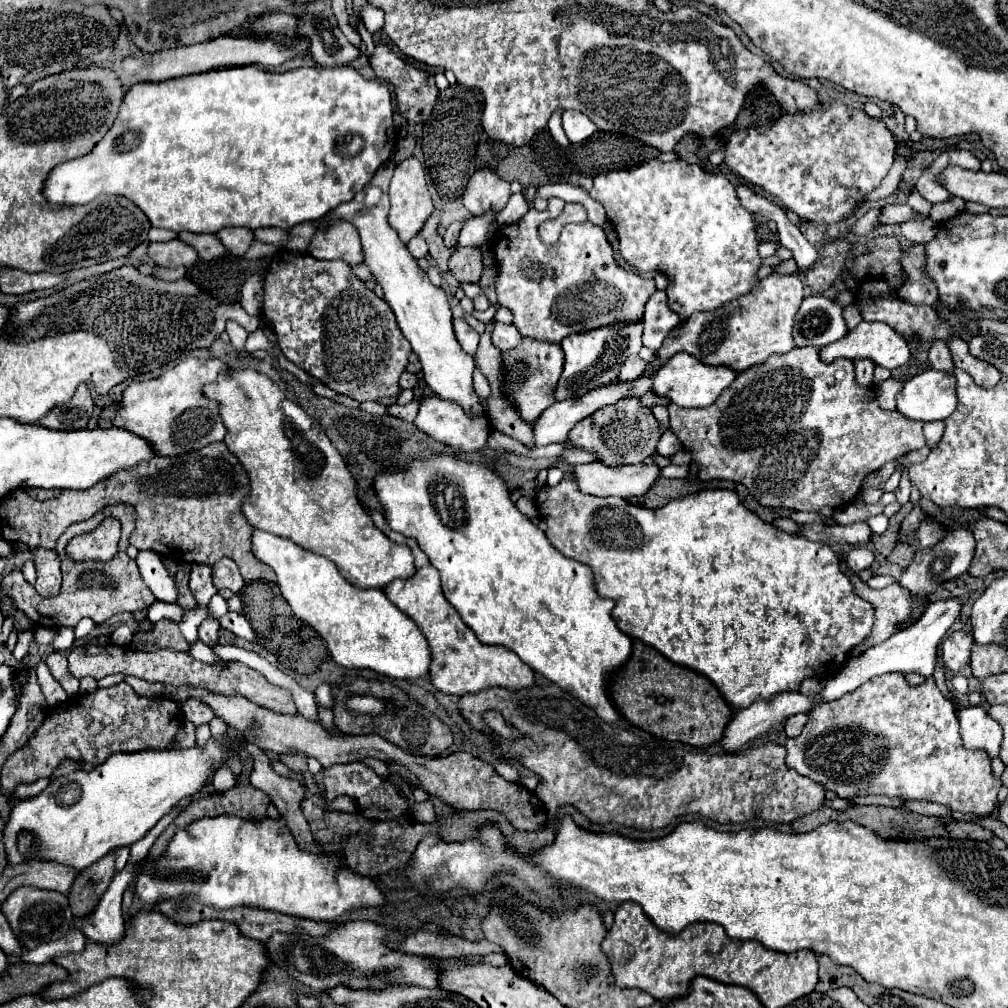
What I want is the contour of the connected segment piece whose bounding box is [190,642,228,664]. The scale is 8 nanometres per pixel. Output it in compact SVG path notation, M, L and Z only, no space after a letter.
M196 642L196 644L192 644L192 648L190 648L190 656L194 656L196 660L200 660L200 662L206 662L206 664L228 664L226 660L222 660L222 658L218 658L216 654L214 654L214 650L212 648L208 648L208 646L204 646L202 642Z

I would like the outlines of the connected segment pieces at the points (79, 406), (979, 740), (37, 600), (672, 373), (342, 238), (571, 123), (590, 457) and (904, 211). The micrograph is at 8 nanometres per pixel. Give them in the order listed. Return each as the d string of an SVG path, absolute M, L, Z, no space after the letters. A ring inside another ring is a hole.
M80 384L68 404L64 402L56 408L50 408L36 424L42 424L44 428L52 428L52 430L82 430L86 428L92 410L94 410L94 402L90 390L86 384Z
M964 706L958 710L960 720L960 736L964 740L964 748L968 750L984 750L990 760L994 760L1000 752L1002 728L996 720L988 716L988 712L980 706Z
M116 504L116 506L108 506L106 510L98 512L96 516L92 516L90 520L72 524L56 542L56 552L62 558L62 574L64 574L64 582L62 588L56 596L44 598L38 596L38 592L24 580L22 572L12 572L8 576L2 578L2 592L6 596L10 596L16 602L16 608L22 610L30 620L34 620L36 626L44 626L44 628L58 628L58 626L70 626L74 628L82 618L92 618L94 622L104 622L110 616L118 614L118 612L146 612L152 604L154 604L154 594L150 592L148 584L144 582L136 560L128 558L126 548L128 548L128 536L134 530L134 522L136 522L136 510L130 504ZM108 516L114 516L120 520L122 524L122 538L120 538L120 546L118 546L118 554L110 560L110 562L96 562L96 560L88 560L88 562L74 562L68 554L66 554L66 546L74 536L80 534L88 534L92 530L96 530L100 526L100 522Z
M676 354L654 376L652 392L658 396L664 396L670 402L684 406L684 408L704 408L704 406L712 406L712 402L716 402L720 392L726 390L734 378L736 378L736 372L732 368L706 366L690 354Z
M332 220L326 228L318 228L308 244L308 254L318 260L344 260L362 264L364 250L354 226L346 220Z
M566 110L562 114L562 126L570 142L582 142L596 132L596 124L576 110Z
M566 450L562 458L568 464L584 464L584 462L596 462L596 452L584 452L584 450Z
M888 204L882 208L882 212L878 216L878 224L904 224L908 220L914 220L914 210L908 204L904 204L904 206Z

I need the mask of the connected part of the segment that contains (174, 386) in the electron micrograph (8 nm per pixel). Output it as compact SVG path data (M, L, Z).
M186 358L154 380L132 382L122 394L120 410L112 424L144 438L158 456L178 456L224 440L226 430L218 414L218 404L202 396L202 388L224 370L226 364L216 358Z

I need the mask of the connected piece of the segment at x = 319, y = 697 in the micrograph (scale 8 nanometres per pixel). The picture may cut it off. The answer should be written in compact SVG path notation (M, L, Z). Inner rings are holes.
M328 684L318 686L318 690L316 690L316 702L318 702L318 706L328 706L328 708L334 708L332 686L328 686Z

